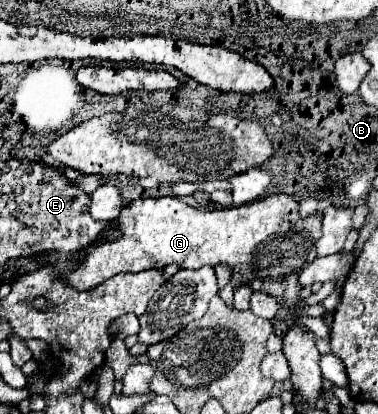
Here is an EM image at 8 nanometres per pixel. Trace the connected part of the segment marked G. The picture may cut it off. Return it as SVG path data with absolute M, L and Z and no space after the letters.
M272 194L262 200L254 200L242 206L220 208L220 210L198 210L188 204L184 204L180 198L166 196L166 198L144 198L134 200L128 206L124 206L120 218L116 220L122 228L122 236L114 242L104 244L92 244L78 252L74 258L78 260L84 256L84 264L66 274L64 280L70 282L74 288L90 288L96 286L118 272L142 272L150 268L164 268L168 264L176 264L180 268L202 268L202 266L216 266L220 262L226 262L234 268L232 284L250 284L250 288L262 288L264 292L270 292L278 302L288 304L290 308L296 306L296 296L300 292L298 284L298 270L304 270L314 258L316 258L316 240L322 236L322 218L324 214L314 212L306 218L298 214L298 200L294 200L288 194Z

